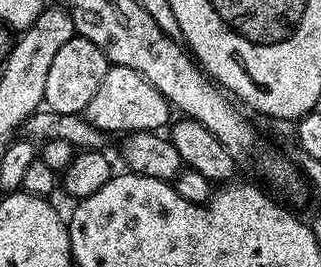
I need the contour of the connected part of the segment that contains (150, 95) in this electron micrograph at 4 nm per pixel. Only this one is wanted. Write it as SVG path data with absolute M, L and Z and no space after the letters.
M115 64L107 70L103 82L99 82L99 90L95 90L91 102L87 102L83 115L87 122L91 122L91 126L103 130L106 134L160 133L161 127L170 123L169 112L171 113L169 100L163 98L163 94L159 94L159 90L155 90L155 86L151 86L151 82L143 78L143 74Z

